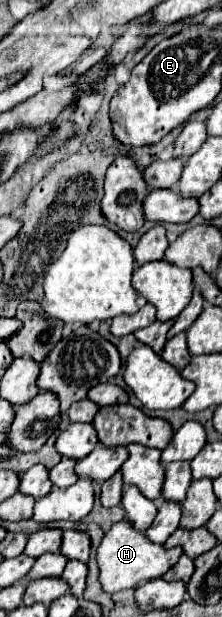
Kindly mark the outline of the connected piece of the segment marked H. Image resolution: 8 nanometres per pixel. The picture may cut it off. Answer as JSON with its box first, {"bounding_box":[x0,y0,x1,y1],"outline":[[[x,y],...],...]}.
{"bounding_box":[97,520,183,594],"outline":[[[121,520],[111,526],[111,530],[105,534],[101,546],[97,548],[97,560],[99,560],[99,570],[101,570],[101,584],[103,590],[109,594],[135,588],[137,582],[151,580],[163,576],[175,562],[183,556],[183,548],[165,548],[165,544],[155,544],[151,542],[143,532],[139,532],[131,522]]]}

